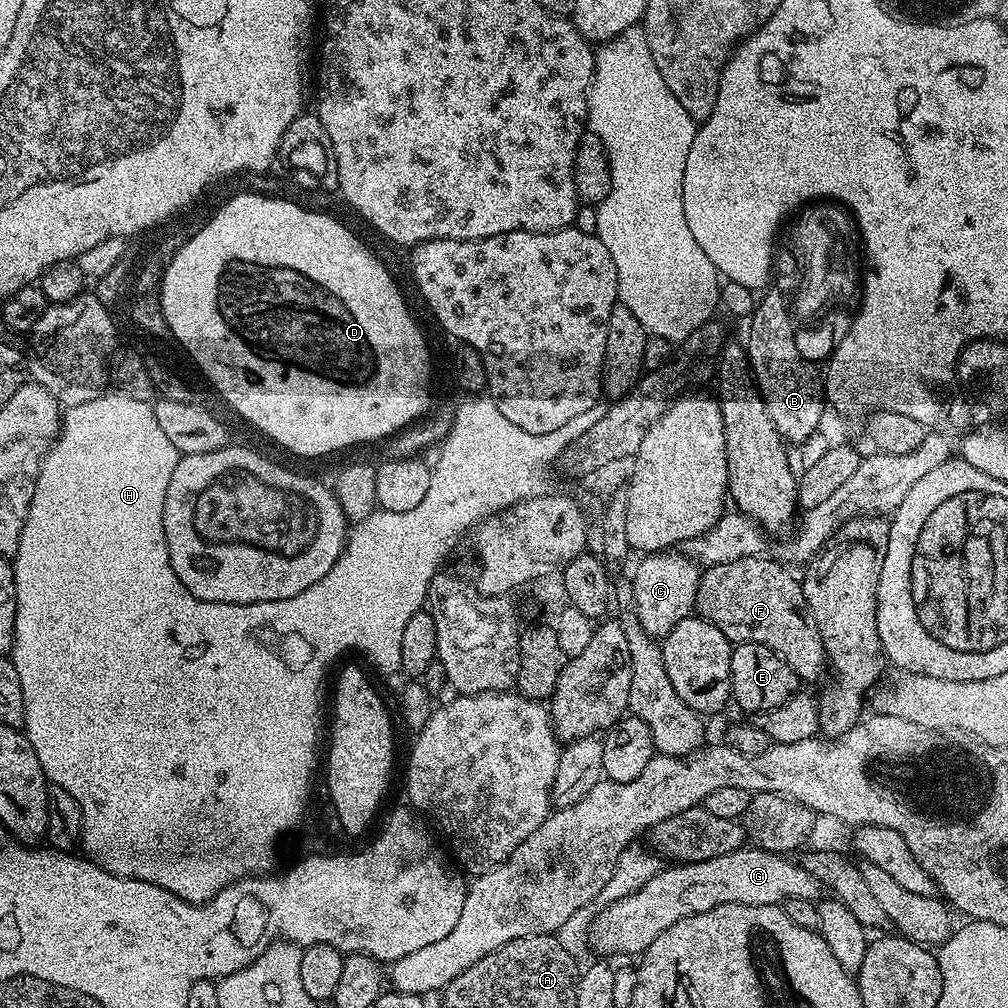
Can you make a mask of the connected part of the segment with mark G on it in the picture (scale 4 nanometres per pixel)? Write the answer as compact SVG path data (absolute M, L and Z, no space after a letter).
M742 846L736 852L722 854L718 858L710 858L706 862L693 864L673 863L661 867L656 876L650 878L645 885L626 897L618 898L603 905L600 913L595 913L591 921L590 948L601 952L601 957L633 956L639 957L662 934L662 930L670 930L674 922L682 922L682 918L690 918L694 914L702 914L706 910L714 910L723 904L749 904L750 906L766 906L767 904L783 905L790 898L806 898L815 901L821 895L822 885L818 883L799 863L792 864L787 855L767 852L755 846Z

